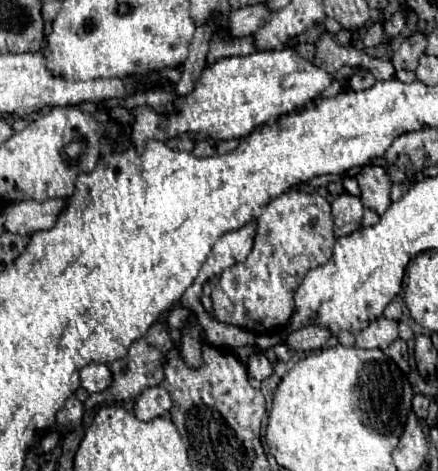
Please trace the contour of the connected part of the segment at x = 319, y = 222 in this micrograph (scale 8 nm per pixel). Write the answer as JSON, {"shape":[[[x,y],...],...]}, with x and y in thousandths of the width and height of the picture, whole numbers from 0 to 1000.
{"shape":[[[651,408],[637,420],[628,420],[619,433],[591,442],[582,450],[582,471],[587,471],[587,497],[582,497],[582,518],[573,539],[564,544],[559,556],[532,565],[518,582],[507,580],[498,603],[482,620],[482,637],[491,641],[491,667],[482,658],[482,671],[491,671],[495,684],[527,688],[541,679],[546,692],[564,692],[564,671],[573,679],[596,684],[605,696],[646,696],[660,688],[669,658],[674,658],[674,637],[669,624],[683,611],[692,586],[733,561],[742,561],[765,522],[765,497],[760,497],[760,459],[756,459],[756,437],[751,429],[728,416],[728,412],[701,412],[701,408]]]}

